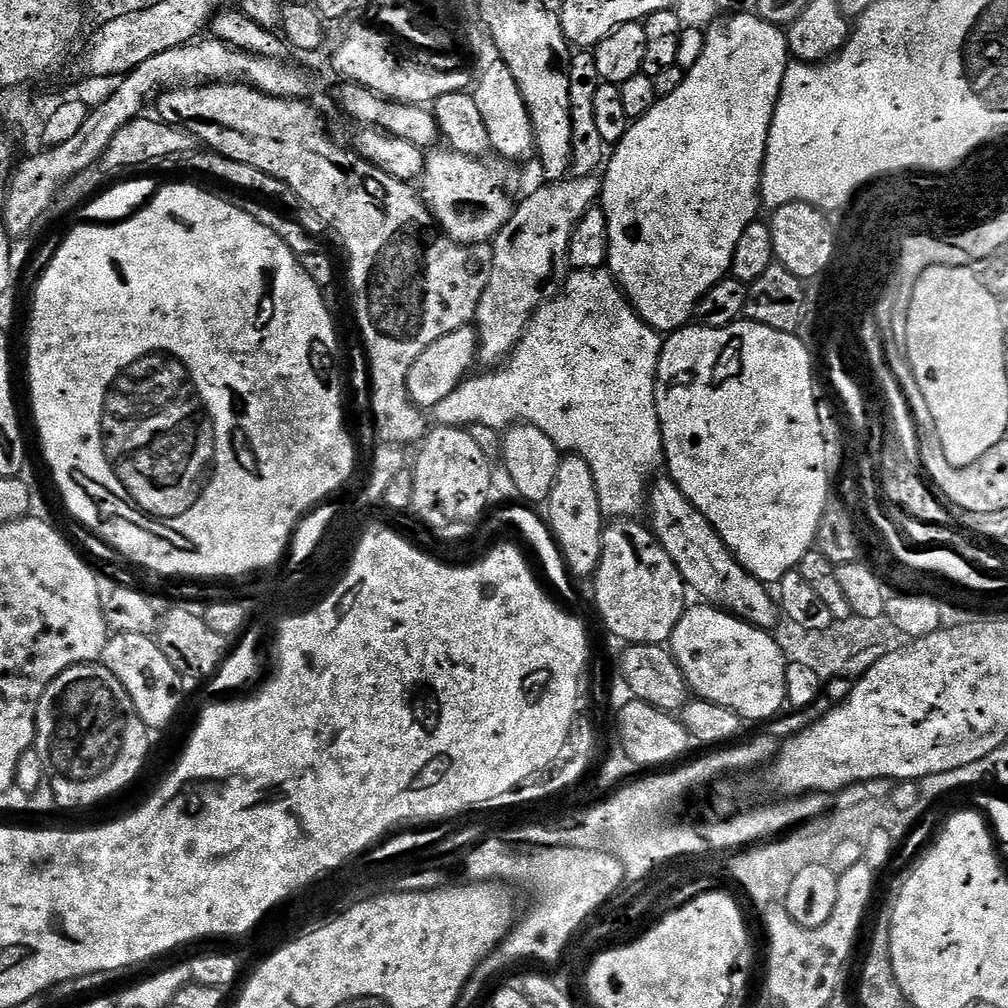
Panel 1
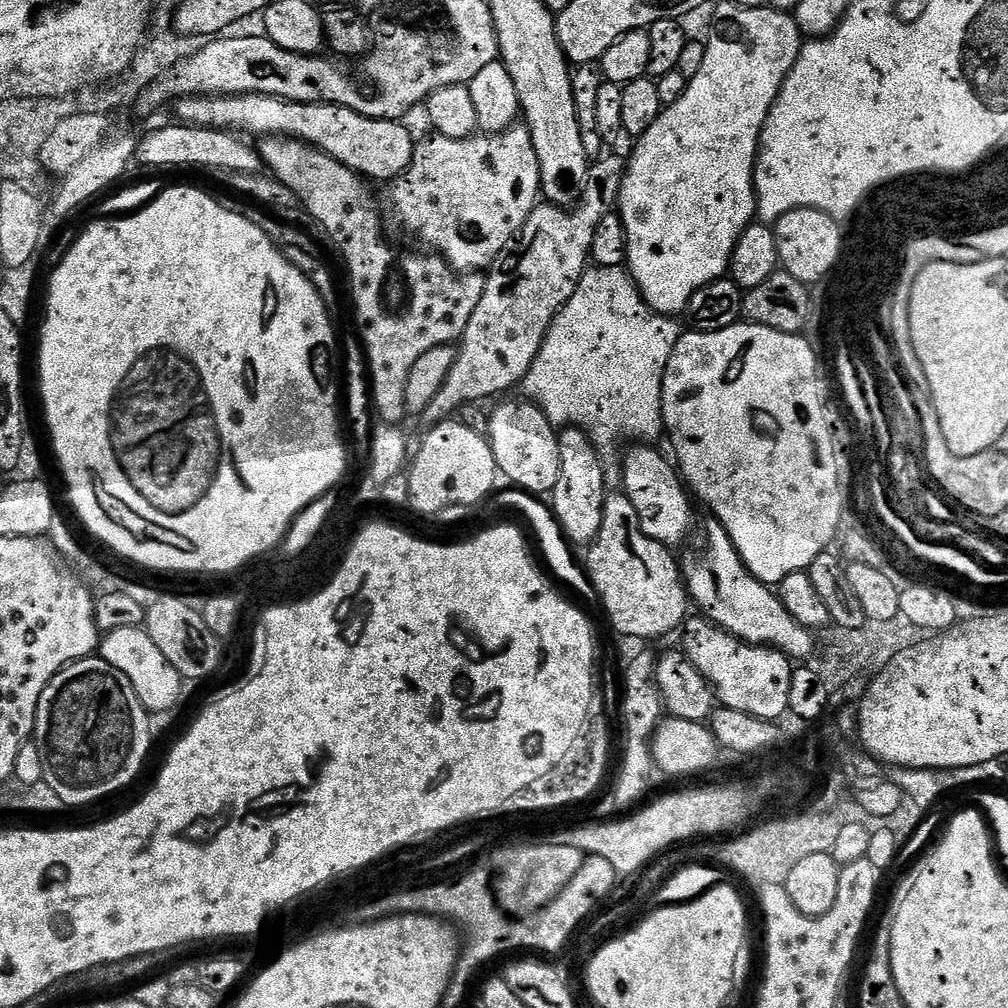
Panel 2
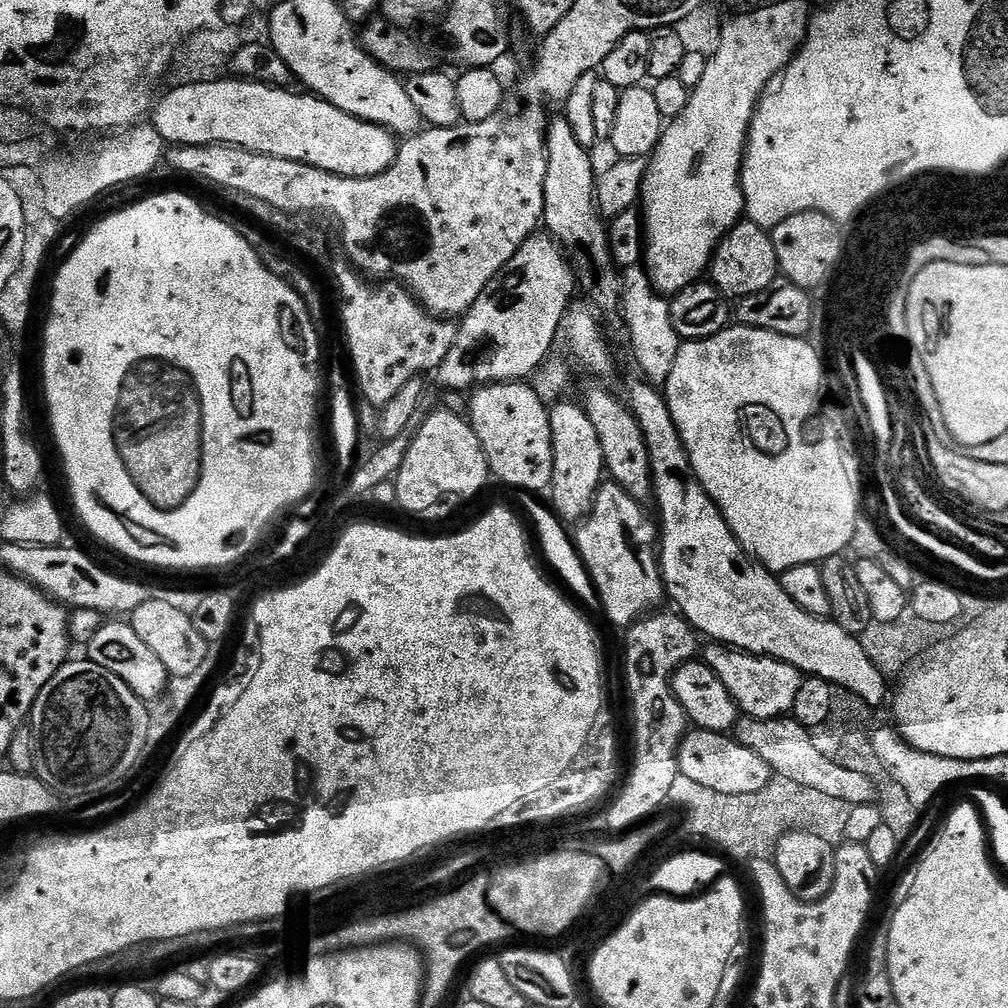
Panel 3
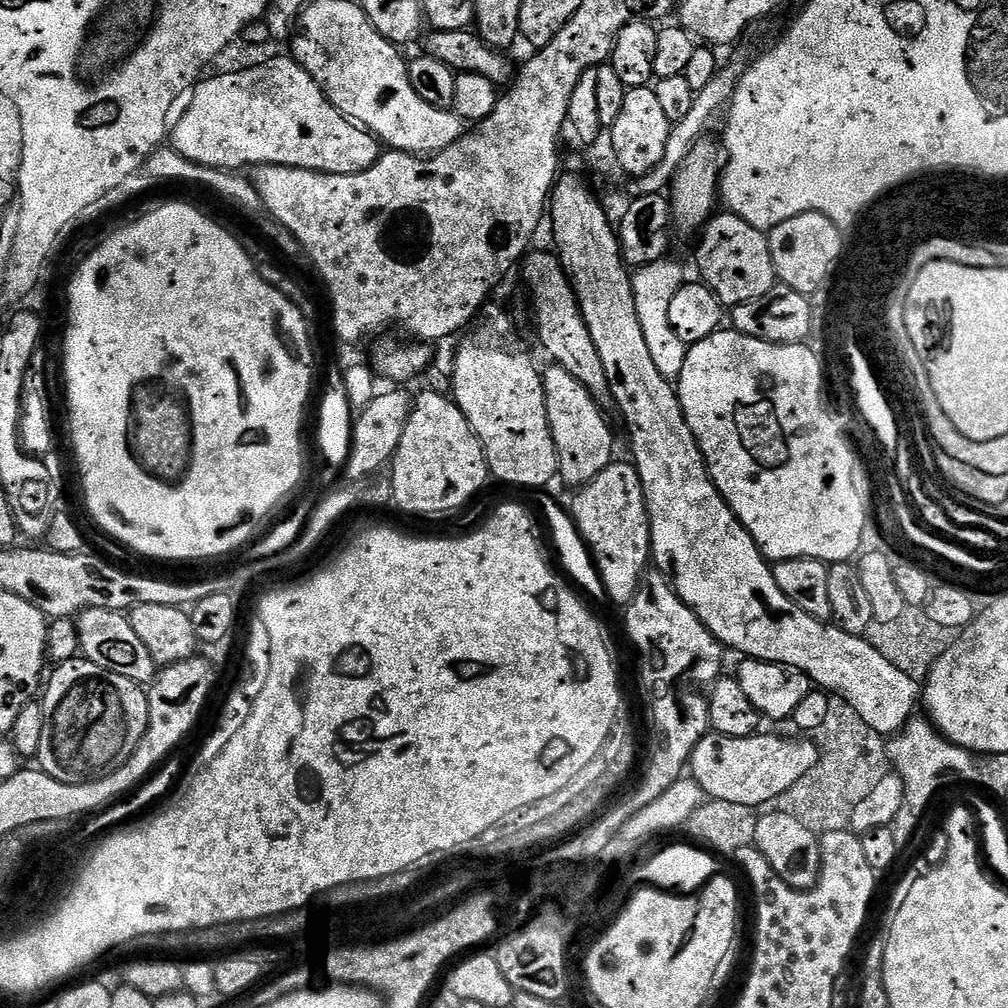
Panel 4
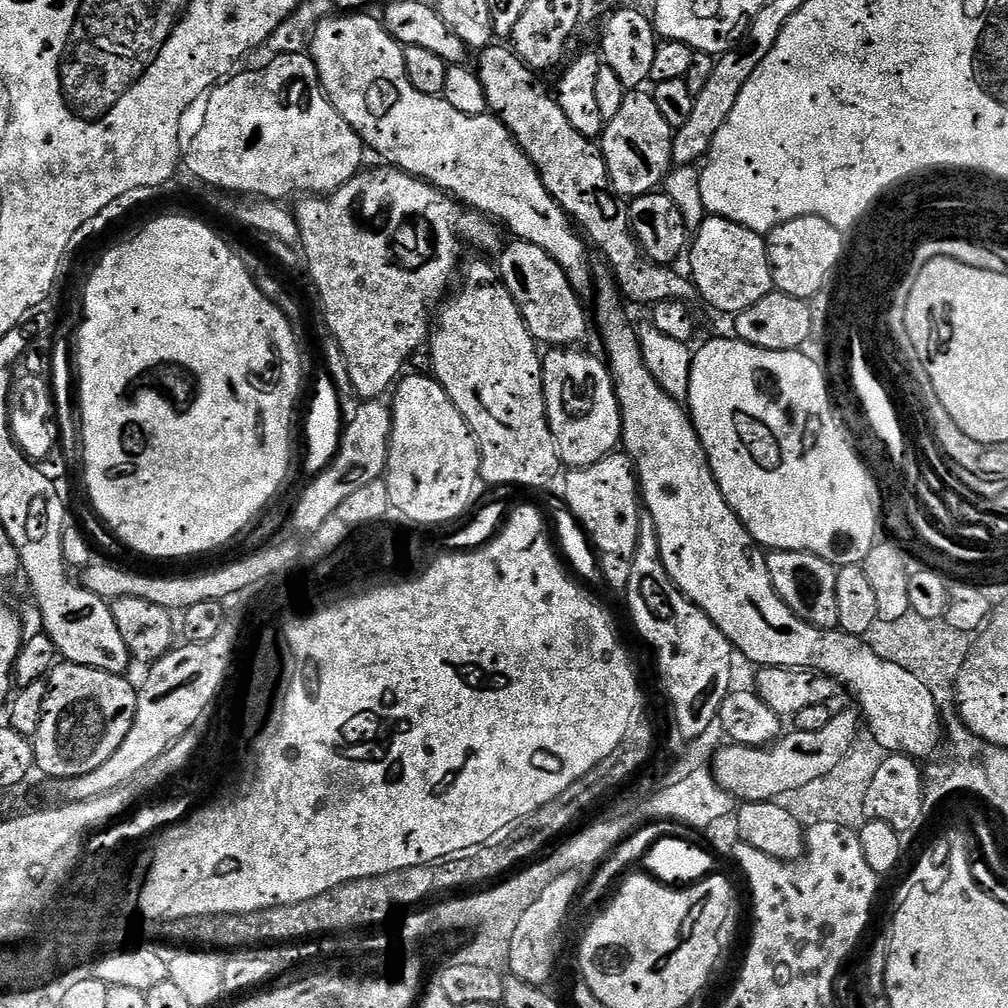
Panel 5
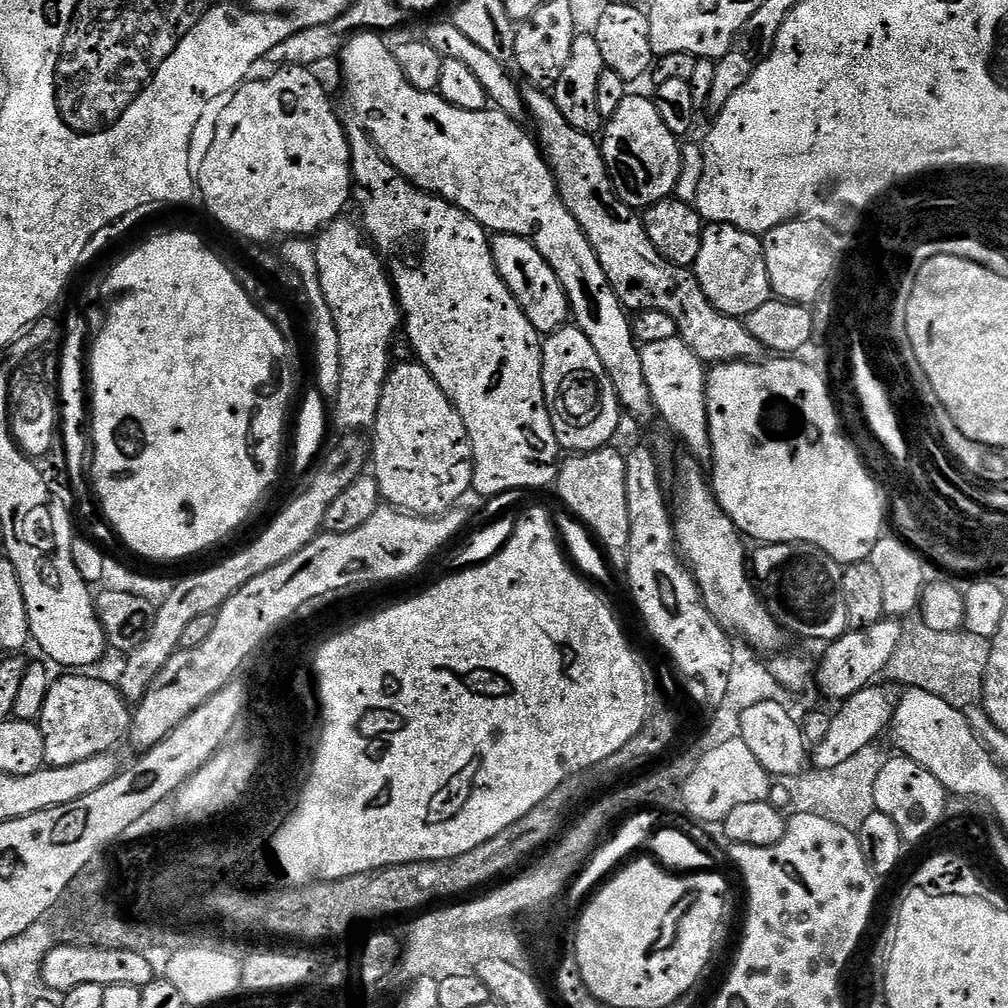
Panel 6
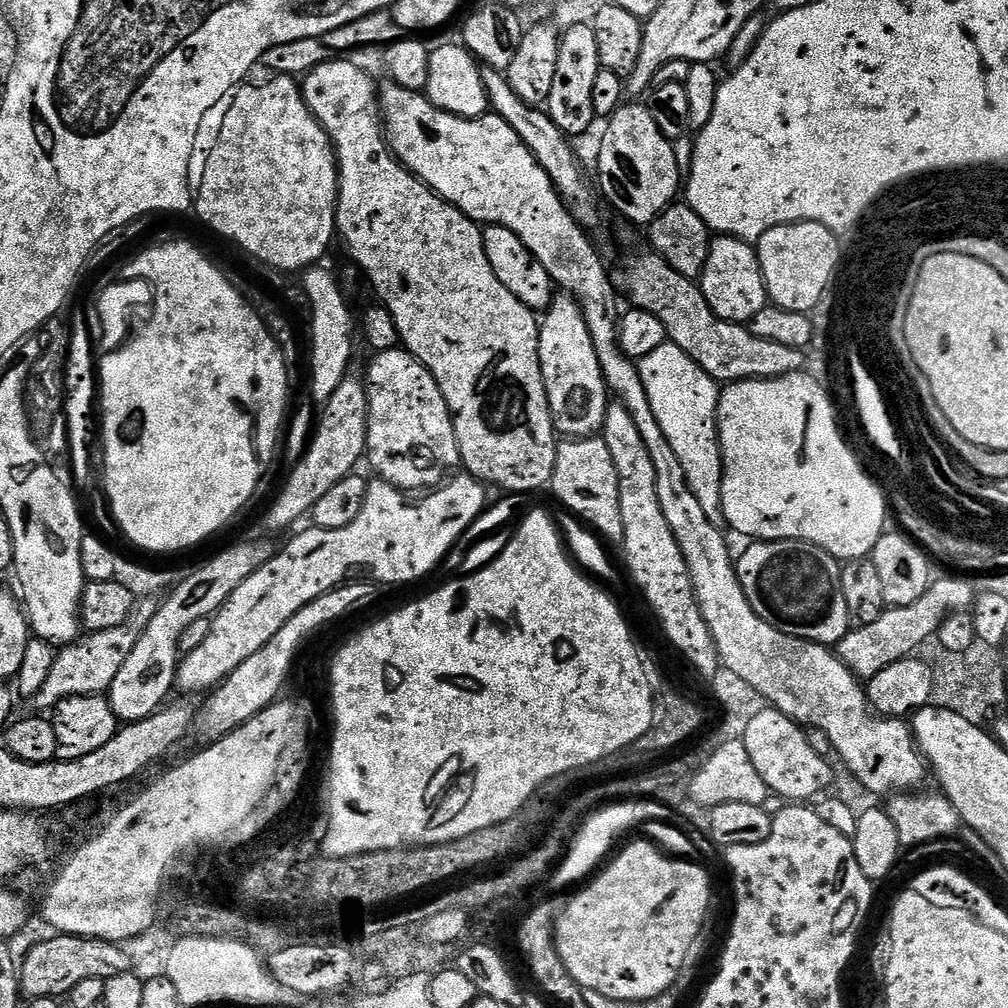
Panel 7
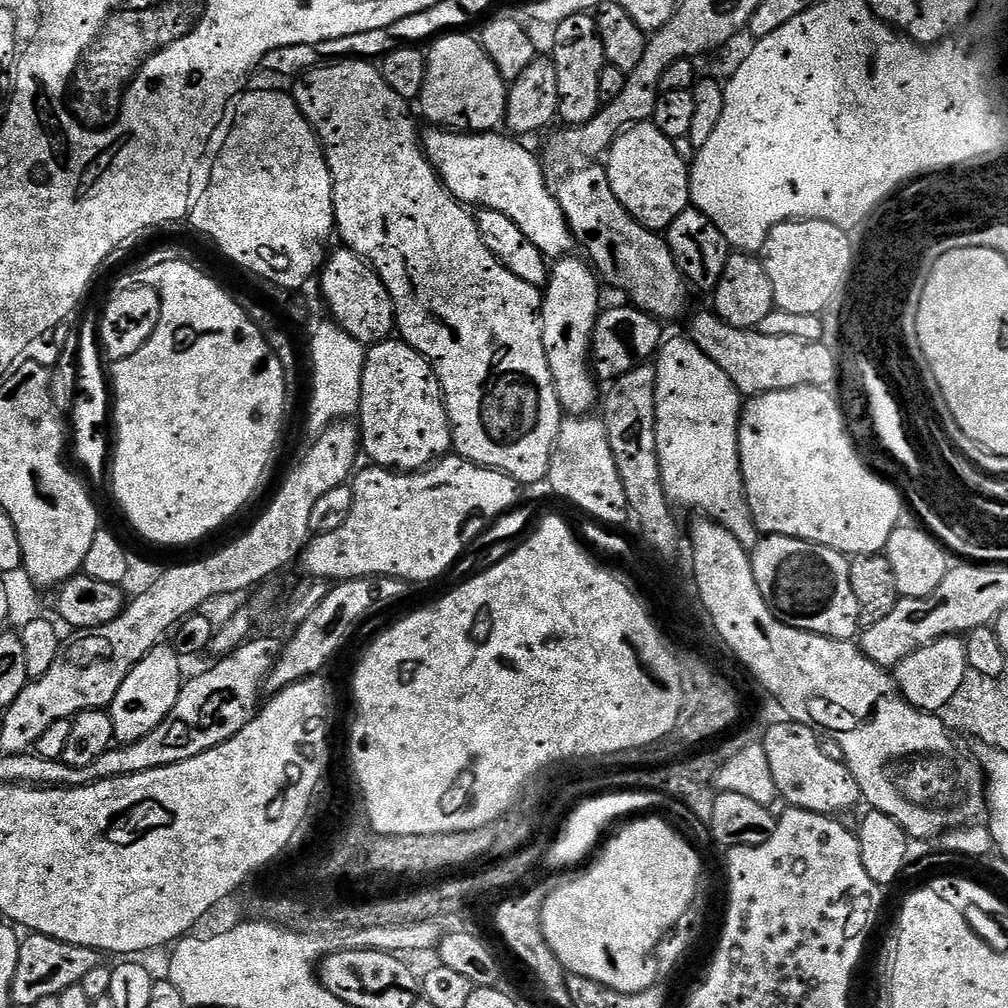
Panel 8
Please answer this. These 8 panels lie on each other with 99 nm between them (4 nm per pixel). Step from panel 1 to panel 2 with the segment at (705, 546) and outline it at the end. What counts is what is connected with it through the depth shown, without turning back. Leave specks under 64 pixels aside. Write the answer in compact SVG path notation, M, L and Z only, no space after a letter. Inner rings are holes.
M632 446L629 449L624 464L619 465L622 495L630 498L630 506L634 506L640 519L642 534L665 544L669 550L676 550L692 532L693 497L686 491L677 465L669 457L668 461L656 446Z

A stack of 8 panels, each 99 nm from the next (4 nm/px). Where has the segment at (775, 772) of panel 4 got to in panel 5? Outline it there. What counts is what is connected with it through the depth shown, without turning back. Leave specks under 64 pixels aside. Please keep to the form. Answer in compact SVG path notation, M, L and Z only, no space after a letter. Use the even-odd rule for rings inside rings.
M837 711L832 720L826 726L822 726L822 730L814 730L813 732L792 730L789 736L788 733L781 735L776 743L763 748L747 748L745 744L725 743L715 752L710 763L710 771L718 783L737 801L766 800L772 802L786 790L798 790L802 786L806 786L808 782L829 774L830 770L838 765L838 762L847 758L848 752L853 749L857 740L855 714Z

